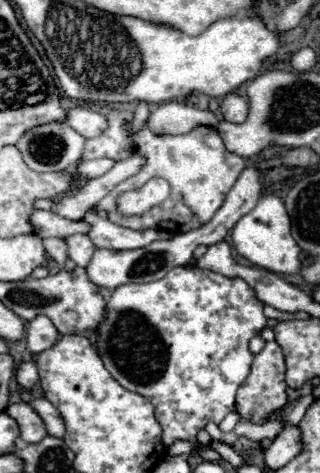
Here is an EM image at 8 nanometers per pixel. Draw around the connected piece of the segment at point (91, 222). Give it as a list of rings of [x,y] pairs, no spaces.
[[[94,212],[86,214],[84,222],[90,226],[88,238],[92,240],[92,244],[98,248],[108,248],[108,250],[136,250],[136,248],[144,248],[152,244],[154,240],[168,238],[168,232],[154,230],[154,228],[138,232],[138,230],[116,226],[110,220],[96,216]]]

